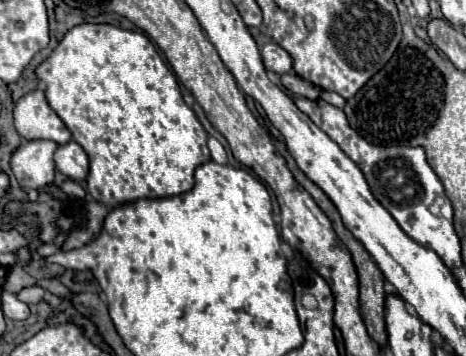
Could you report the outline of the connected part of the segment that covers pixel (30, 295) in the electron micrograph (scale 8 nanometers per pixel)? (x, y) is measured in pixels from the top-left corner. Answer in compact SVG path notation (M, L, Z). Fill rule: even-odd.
M31 285L31 287L23 287L19 293L17 293L17 297L19 299L23 299L27 305L35 305L35 303L39 303L41 299L43 299L43 289L41 287L37 287L37 285Z

